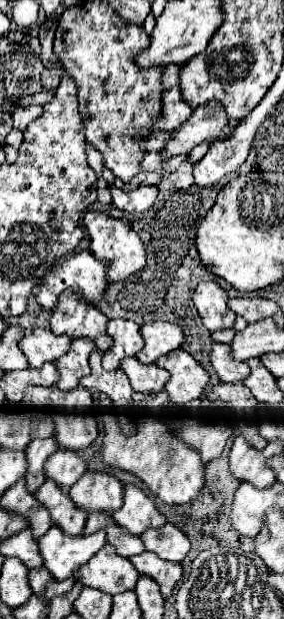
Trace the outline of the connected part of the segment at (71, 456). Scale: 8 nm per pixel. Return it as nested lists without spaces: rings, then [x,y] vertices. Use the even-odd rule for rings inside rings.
[[[55,451],[45,463],[45,479],[51,479],[61,489],[69,489],[85,471],[87,471],[87,465],[75,451]]]

